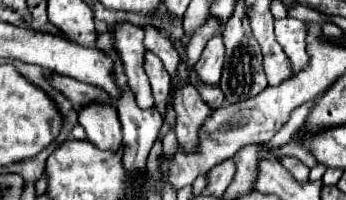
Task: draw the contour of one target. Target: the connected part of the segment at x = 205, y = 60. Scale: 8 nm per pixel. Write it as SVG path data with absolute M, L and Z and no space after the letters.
M217 35L207 43L207 47L201 53L201 59L195 63L195 71L201 77L201 81L205 81L209 85L219 83L221 69L223 69L223 55L225 55L223 37Z

